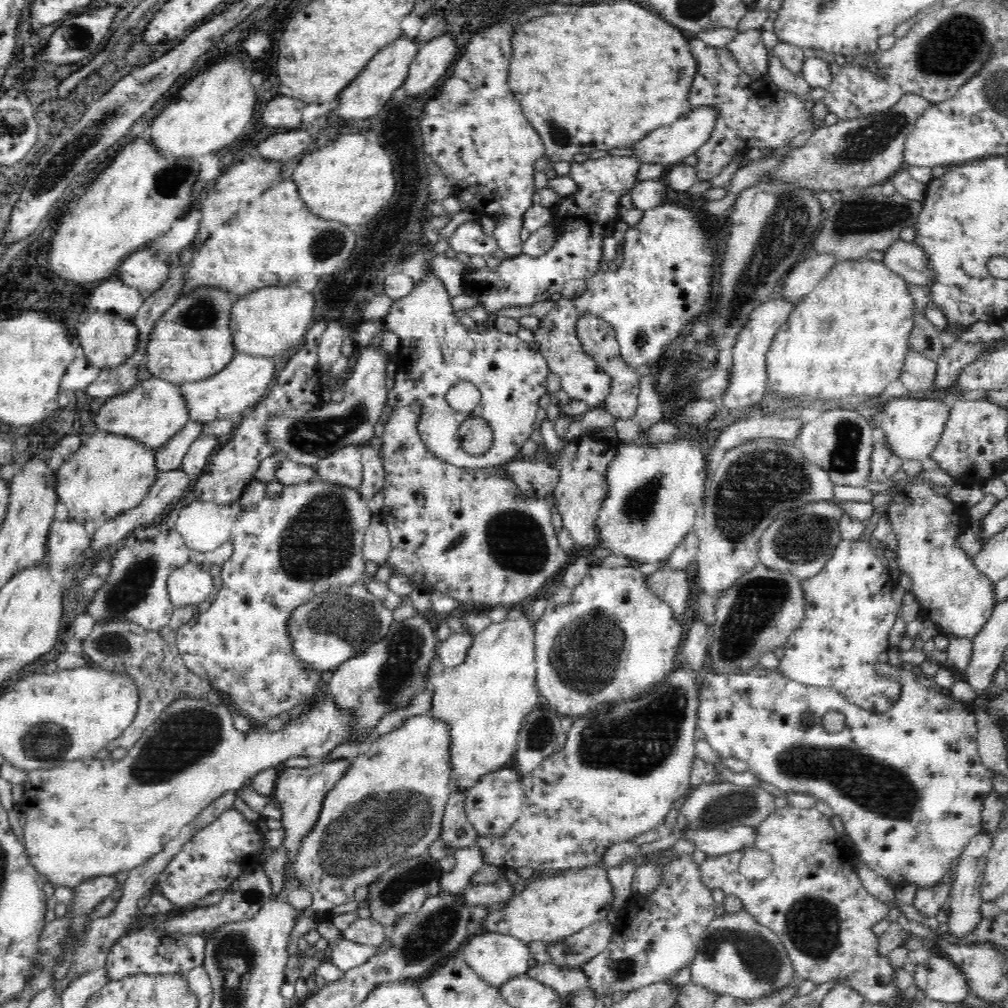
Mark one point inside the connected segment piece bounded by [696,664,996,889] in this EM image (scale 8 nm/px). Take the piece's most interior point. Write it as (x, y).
(908, 784)

